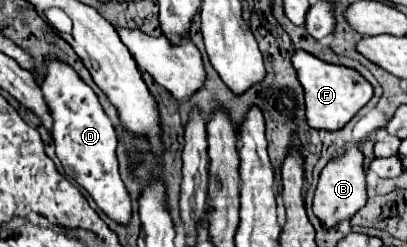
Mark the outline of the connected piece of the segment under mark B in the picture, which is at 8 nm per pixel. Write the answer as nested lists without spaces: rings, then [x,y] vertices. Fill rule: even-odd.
[[[355,147],[337,159],[329,161],[327,167],[321,171],[319,185],[315,191],[315,201],[313,201],[313,213],[321,221],[325,229],[333,229],[343,221],[349,221],[367,201],[367,183],[365,183],[365,173],[363,173],[363,155]]]

